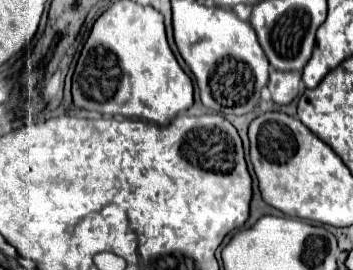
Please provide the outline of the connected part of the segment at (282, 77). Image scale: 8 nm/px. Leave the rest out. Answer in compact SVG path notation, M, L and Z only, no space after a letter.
M271 69L267 87L277 105L287 105L297 97L299 83L301 83L301 73L279 73L277 69Z

